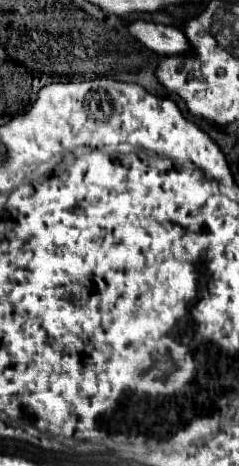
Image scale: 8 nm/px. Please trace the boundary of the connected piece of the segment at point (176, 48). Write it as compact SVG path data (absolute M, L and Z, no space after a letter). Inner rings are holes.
M137 20L129 26L129 30L147 48L151 48L153 52L163 54L163 56L181 56L181 54L189 54L193 50L187 36L175 26L163 26L163 24Z

